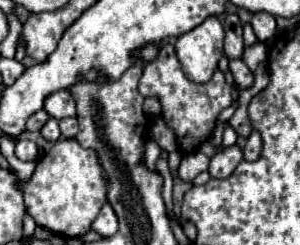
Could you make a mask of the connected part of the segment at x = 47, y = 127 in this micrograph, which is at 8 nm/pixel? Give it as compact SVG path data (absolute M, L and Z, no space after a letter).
M49 119L49 121L43 125L41 135L43 135L43 139L47 139L47 141L57 141L57 139L61 139L61 131L59 131L57 119Z

